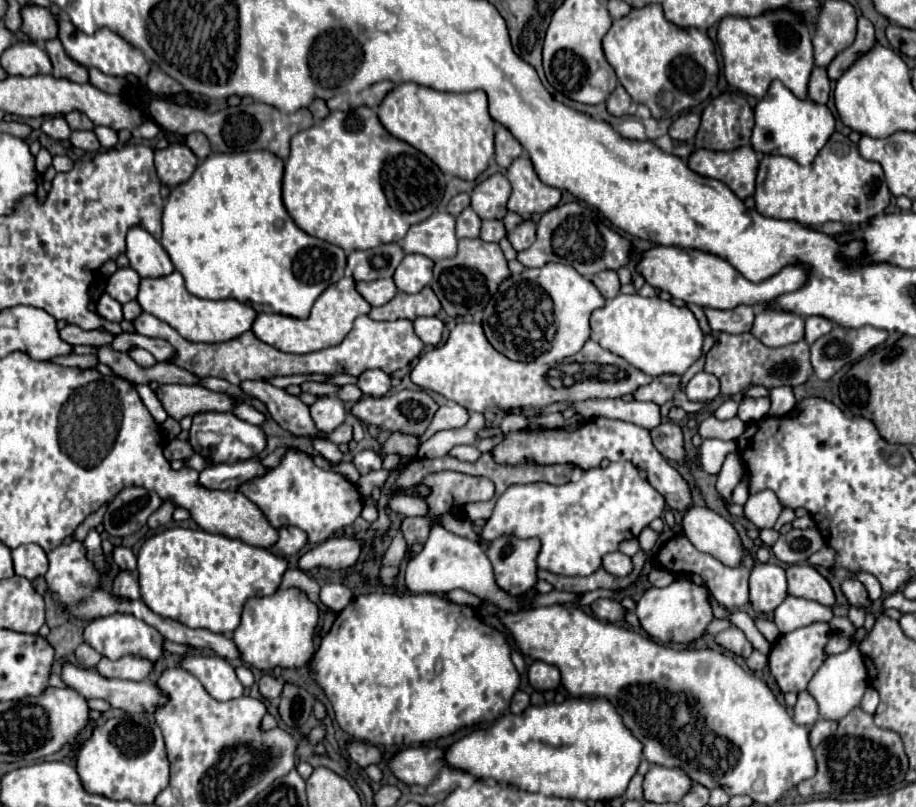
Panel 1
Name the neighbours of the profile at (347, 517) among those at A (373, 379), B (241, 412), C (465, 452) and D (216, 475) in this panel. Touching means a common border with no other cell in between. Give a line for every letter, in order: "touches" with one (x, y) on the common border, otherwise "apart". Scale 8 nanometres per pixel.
A: apart
B: apart
C: apart
D: touches (253, 479)

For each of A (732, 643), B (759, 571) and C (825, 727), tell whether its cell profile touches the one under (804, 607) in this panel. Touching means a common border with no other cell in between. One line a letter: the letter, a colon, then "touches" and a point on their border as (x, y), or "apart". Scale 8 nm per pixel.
A: apart
B: touches (778, 605)
C: apart

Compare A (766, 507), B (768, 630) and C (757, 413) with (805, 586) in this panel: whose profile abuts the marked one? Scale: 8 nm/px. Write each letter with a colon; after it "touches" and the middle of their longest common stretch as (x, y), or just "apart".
A: apart
B: apart
C: apart

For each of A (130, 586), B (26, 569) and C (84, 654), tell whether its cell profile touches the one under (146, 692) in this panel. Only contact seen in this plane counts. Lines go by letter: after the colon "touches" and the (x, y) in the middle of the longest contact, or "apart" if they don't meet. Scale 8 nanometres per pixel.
A: apart
B: apart
C: touches (85, 667)

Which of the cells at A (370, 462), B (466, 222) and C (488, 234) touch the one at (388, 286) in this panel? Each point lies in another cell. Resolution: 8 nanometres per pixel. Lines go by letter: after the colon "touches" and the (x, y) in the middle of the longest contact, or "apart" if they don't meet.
A: apart
B: apart
C: apart

